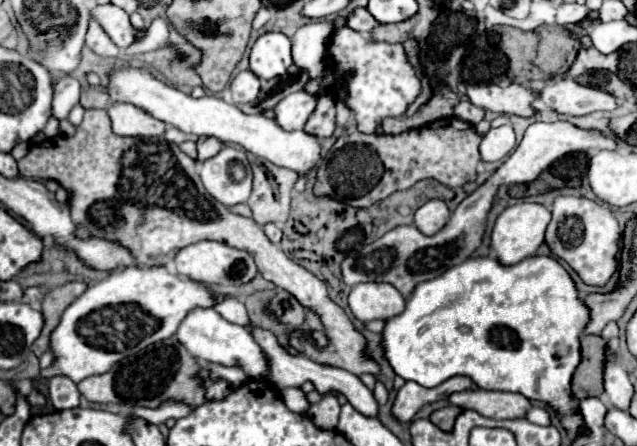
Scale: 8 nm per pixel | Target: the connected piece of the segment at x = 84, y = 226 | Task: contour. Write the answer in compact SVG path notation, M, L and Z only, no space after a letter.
M86 110L82 124L76 128L76 134L72 138L68 136L58 136L58 138L48 138L42 144L32 144L30 152L18 160L18 170L22 178L30 180L56 180L64 190L70 192L70 216L74 222L78 222L78 238L110 238L112 242L122 242L130 254L134 254L134 260L140 266L166 266L174 260L178 250L186 248L188 244L200 242L200 240L218 240L226 242L234 248L246 250L256 266L258 272L274 282L276 286L288 290L294 294L306 308L314 308L324 326L326 334L330 338L330 346L326 350L304 350L304 354L320 364L328 366L338 366L344 368L352 374L362 374L368 372L372 376L380 376L380 364L370 358L366 352L368 340L364 338L362 332L354 328L346 312L334 304L328 294L326 294L326 284L310 274L306 268L298 266L294 260L290 260L280 246L272 244L264 232L262 226L258 226L252 218L244 218L238 214L232 214L226 206L222 206L218 200L214 200L202 186L202 180L198 176L196 162L184 154L176 144L164 140L164 138L124 138L112 132L110 128L110 118L106 110Z

